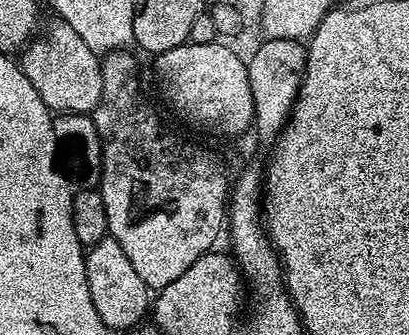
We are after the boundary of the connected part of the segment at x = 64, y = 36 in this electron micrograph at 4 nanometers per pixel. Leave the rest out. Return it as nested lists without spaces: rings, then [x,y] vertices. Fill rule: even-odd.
[[[57,19],[54,22],[45,37],[38,36],[20,50],[19,64],[23,75],[31,79],[31,87],[39,91],[39,99],[43,99],[45,106],[54,114],[92,114],[103,95],[102,58],[93,53],[65,21]]]

